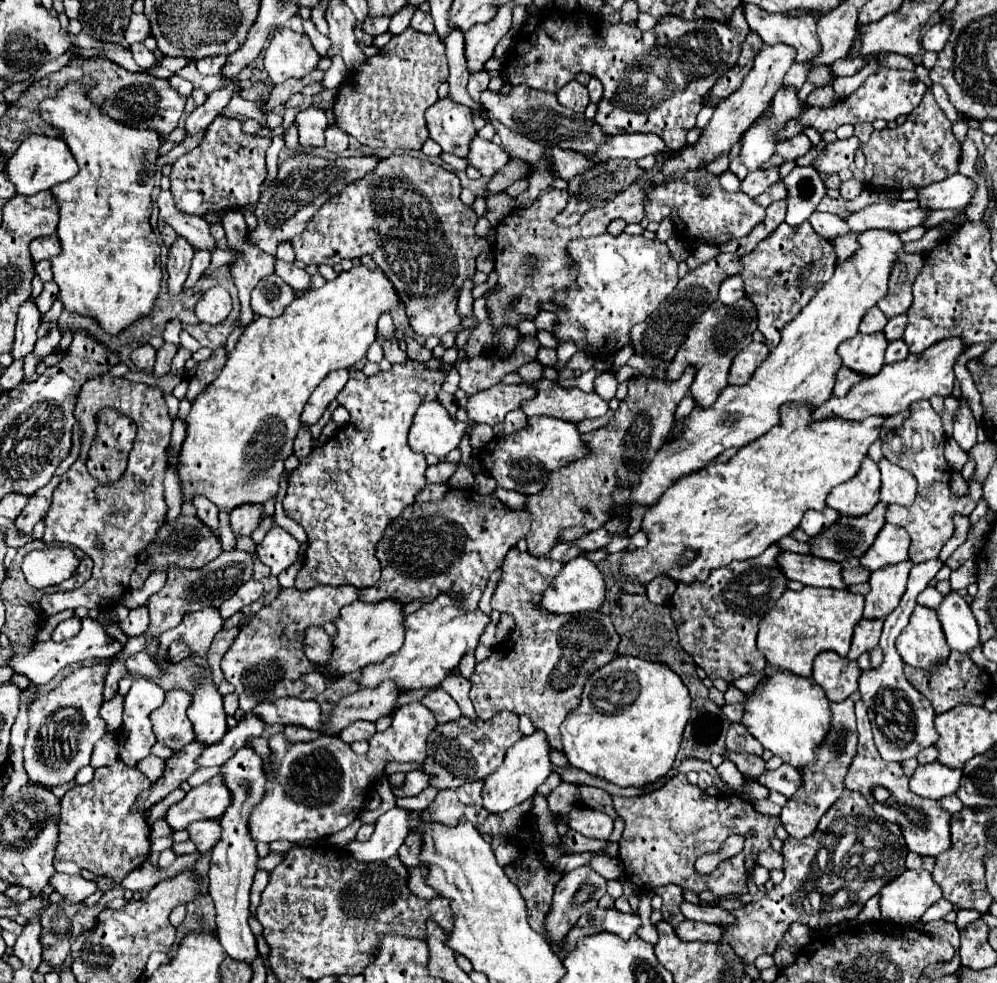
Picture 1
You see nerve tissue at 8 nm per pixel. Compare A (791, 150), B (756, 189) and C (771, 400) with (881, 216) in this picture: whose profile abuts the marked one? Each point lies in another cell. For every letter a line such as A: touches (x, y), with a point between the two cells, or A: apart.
A: apart
B: apart
C: touches (875, 228)

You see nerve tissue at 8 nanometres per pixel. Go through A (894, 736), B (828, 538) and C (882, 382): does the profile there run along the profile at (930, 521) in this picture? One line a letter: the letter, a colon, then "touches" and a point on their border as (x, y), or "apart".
A: touches (926, 560)
B: touches (885, 514)
C: touches (918, 400)

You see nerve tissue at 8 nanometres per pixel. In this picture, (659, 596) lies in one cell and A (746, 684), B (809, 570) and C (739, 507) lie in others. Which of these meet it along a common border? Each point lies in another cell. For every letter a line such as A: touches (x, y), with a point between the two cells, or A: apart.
A: apart
B: apart
C: touches (664, 574)

